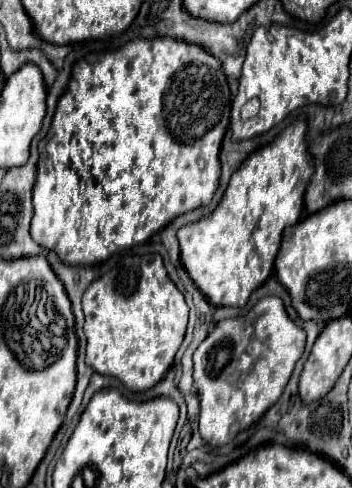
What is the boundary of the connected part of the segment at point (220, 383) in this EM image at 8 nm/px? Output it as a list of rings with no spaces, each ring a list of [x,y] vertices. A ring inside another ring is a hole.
[[[280,297],[260,299],[244,317],[224,319],[204,339],[194,353],[194,387],[200,395],[200,435],[208,447],[222,447],[232,441],[240,431],[256,423],[282,395],[296,361],[302,357],[306,333],[286,313]]]

